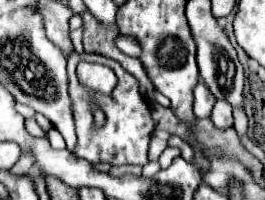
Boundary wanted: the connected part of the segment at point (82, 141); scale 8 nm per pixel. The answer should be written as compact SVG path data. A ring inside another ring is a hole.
M73 51L67 57L67 73L69 73L69 93L73 99L73 109L75 109L75 125L77 125L77 137L79 143L75 147L75 155L81 159L95 163L111 163L111 165L145 165L147 159L147 149L149 149L149 139L151 133L155 129L155 121L151 119L151 107L149 101L145 101L145 97L139 91L139 81L127 73L117 61L103 57L103 55L95 55L95 53L77 53ZM79 61L88 61L93 63L103 63L107 67L111 67L117 75L117 87L113 89L111 95L99 95L89 91L85 85L81 85L79 77L77 77L77 63ZM89 97L97 97L99 107L105 111L105 125L103 127L95 127L93 123L93 115L89 111Z

